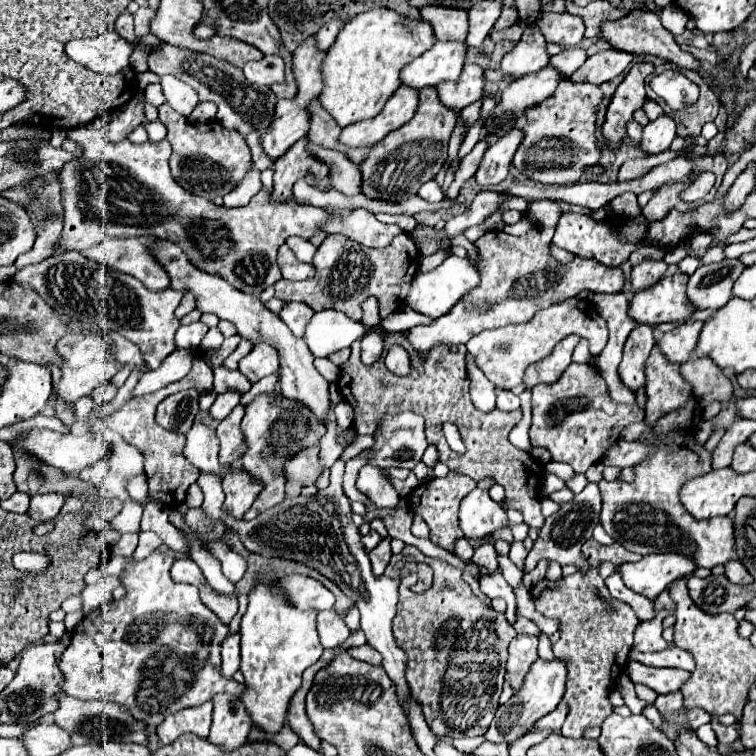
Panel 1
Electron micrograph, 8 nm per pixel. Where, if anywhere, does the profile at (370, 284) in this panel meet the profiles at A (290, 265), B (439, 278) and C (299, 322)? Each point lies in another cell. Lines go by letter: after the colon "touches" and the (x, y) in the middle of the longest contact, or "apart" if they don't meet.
A: touches (303, 279)
B: touches (409, 287)
C: touches (303, 303)

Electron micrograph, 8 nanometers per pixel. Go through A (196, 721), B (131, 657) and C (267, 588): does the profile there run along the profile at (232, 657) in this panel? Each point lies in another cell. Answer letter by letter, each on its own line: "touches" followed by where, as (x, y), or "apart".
A: apart
B: touches (221, 658)
C: touches (240, 649)

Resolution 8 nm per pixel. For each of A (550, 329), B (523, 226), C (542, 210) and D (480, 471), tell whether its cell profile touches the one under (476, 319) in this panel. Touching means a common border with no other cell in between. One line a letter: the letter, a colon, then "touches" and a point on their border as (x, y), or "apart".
A: touches (521, 322)
B: touches (518, 235)
C: touches (544, 226)
D: touches (437, 344)

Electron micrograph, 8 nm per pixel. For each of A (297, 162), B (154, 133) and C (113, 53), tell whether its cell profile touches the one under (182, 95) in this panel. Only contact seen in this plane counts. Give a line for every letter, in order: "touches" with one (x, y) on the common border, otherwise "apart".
A: apart
B: apart
C: apart

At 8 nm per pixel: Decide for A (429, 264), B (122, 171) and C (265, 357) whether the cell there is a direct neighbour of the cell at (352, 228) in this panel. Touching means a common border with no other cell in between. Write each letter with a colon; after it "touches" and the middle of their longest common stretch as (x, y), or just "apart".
A: apart
B: touches (325, 222)
C: apart

